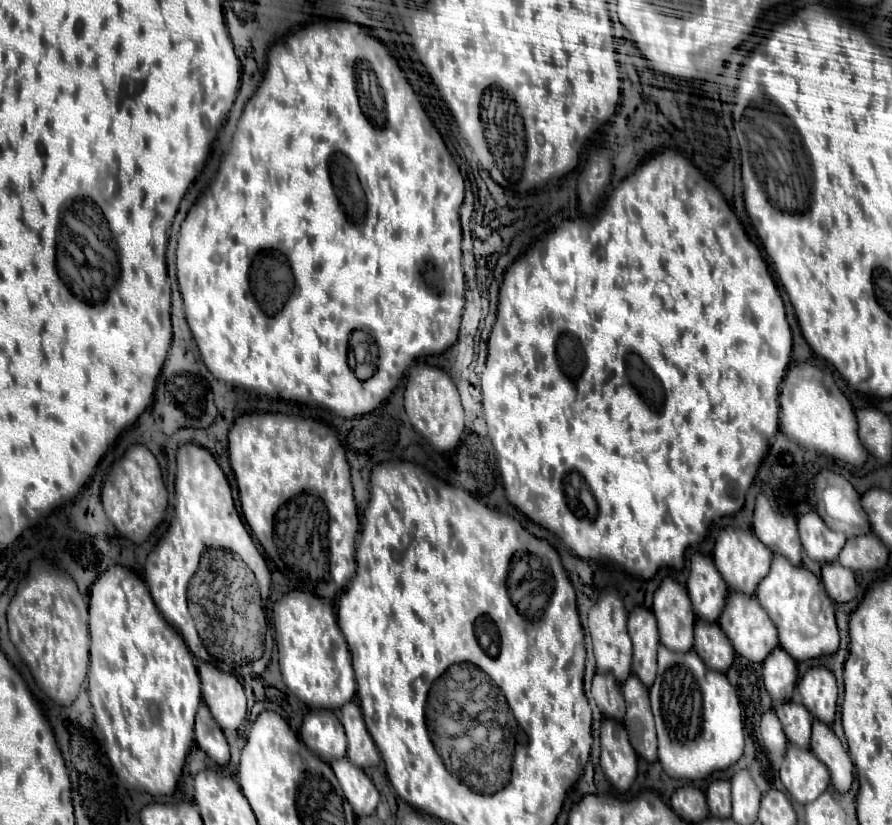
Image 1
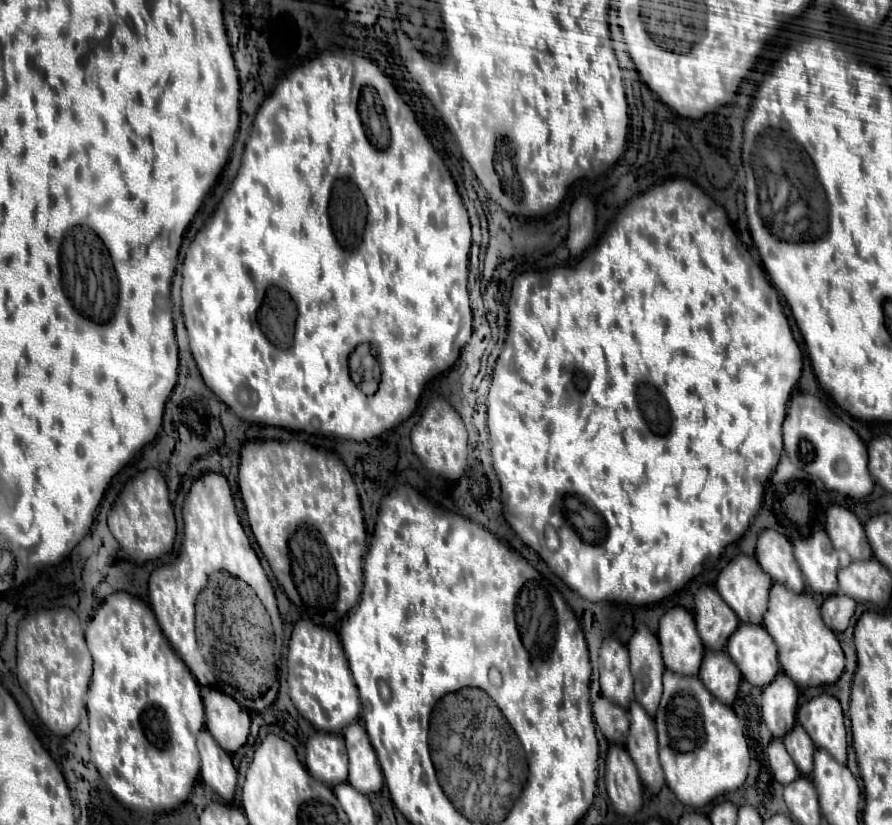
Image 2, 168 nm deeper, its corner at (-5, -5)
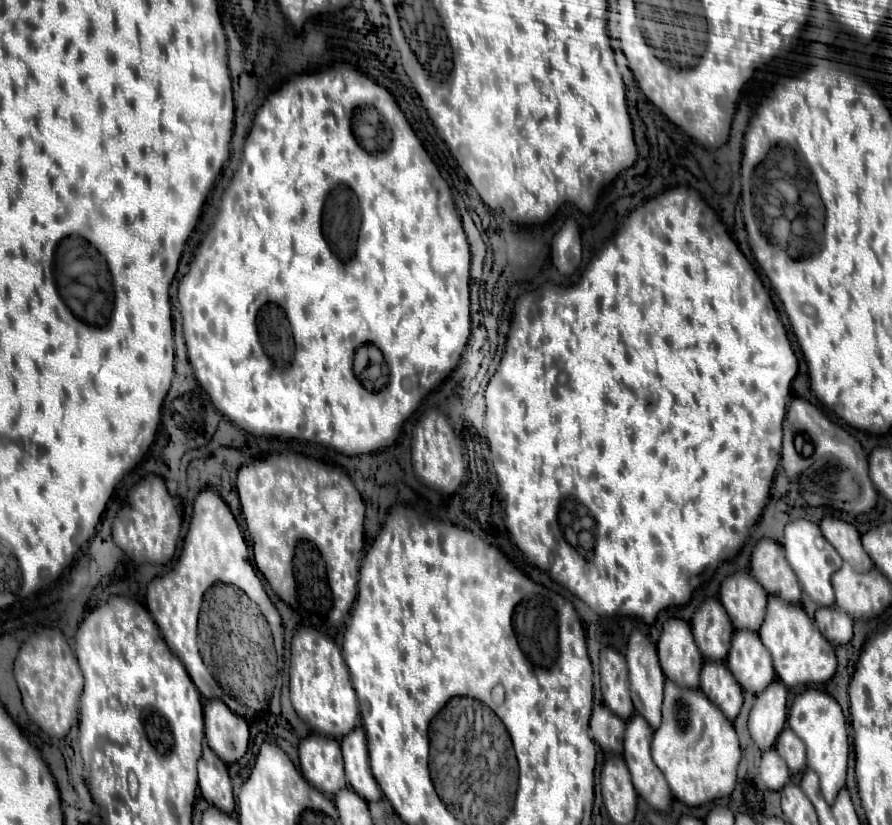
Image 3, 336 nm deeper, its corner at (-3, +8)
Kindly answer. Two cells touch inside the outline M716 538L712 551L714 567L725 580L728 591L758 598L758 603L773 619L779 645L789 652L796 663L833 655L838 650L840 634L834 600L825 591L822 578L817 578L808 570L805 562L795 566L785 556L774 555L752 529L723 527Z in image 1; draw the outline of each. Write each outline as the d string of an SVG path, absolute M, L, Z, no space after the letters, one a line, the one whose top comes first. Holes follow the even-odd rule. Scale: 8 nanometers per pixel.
M736 527L722 528L716 536L712 558L714 567L721 574L728 586L728 591L738 591L739 594L754 595L757 585L761 579L769 573L771 560L774 552L762 544L761 540L754 535L752 529L741 529Z
M774 555L769 573L761 579L754 594L758 603L773 619L778 631L778 643L796 663L833 655L839 648L840 634L836 623L834 600L825 591L822 578L807 569L805 562L793 565L783 555Z

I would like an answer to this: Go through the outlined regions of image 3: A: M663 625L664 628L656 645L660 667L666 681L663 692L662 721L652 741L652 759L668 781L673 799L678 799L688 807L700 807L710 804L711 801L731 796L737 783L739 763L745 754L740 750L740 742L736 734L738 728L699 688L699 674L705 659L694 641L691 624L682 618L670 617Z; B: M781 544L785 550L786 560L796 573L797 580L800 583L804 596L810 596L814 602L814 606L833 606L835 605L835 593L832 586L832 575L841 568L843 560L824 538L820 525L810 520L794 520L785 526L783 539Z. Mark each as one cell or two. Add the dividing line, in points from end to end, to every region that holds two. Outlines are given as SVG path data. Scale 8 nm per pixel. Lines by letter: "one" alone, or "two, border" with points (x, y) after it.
A: two, border (666, 677), (689, 687), (698, 687)
B: one

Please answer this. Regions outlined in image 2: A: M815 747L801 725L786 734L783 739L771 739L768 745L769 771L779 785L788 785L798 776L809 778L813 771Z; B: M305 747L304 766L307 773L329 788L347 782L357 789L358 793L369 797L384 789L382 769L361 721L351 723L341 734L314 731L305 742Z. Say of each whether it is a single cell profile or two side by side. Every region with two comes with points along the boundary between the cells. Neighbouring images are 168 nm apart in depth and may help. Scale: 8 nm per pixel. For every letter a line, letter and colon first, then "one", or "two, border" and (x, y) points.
A: two, border (781, 740), (791, 758), (801, 775)
B: two, border (341, 734), (346, 749), (347, 781)

